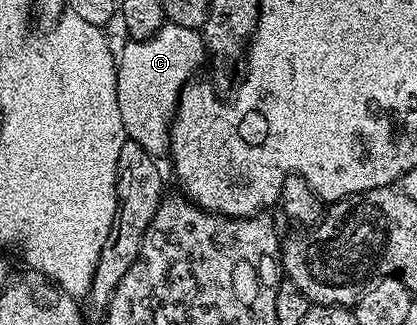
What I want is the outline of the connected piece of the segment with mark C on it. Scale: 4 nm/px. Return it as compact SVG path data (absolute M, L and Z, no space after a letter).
M169 22L163 23L162 28L152 36L152 38L144 40L130 40L126 42L126 46L122 52L119 51L117 59L117 106L120 107L120 118L124 123L125 132L127 137L137 142L138 145L143 146L148 150L150 156L155 158L164 158L169 155L170 150L170 126L173 124L174 112L178 108L179 96L186 85L195 77L194 73L207 59L208 53L206 51L206 43L202 37L201 31L196 28L180 26L179 24L172 24Z

